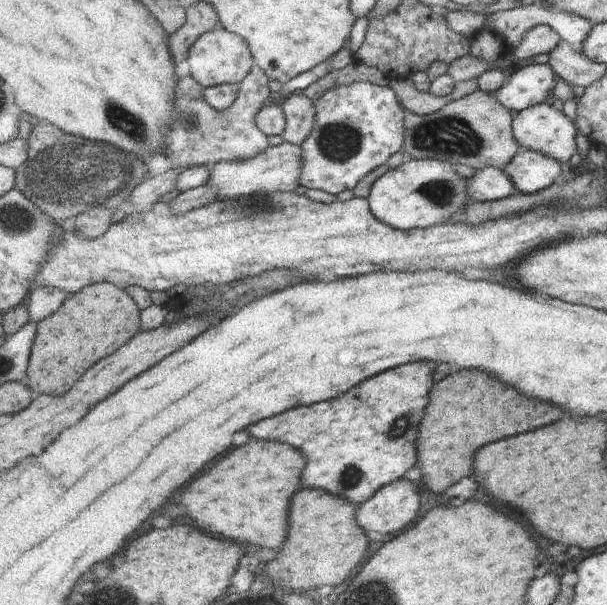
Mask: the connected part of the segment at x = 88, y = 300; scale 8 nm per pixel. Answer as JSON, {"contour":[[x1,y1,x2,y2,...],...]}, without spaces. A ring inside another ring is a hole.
{"contour":[[99,282,84,287,69,297,61,311,38,323,37,337,30,355,28,379,25,384,36,395,64,396,98,361,117,353,142,331,142,310,126,290,111,282]]}

